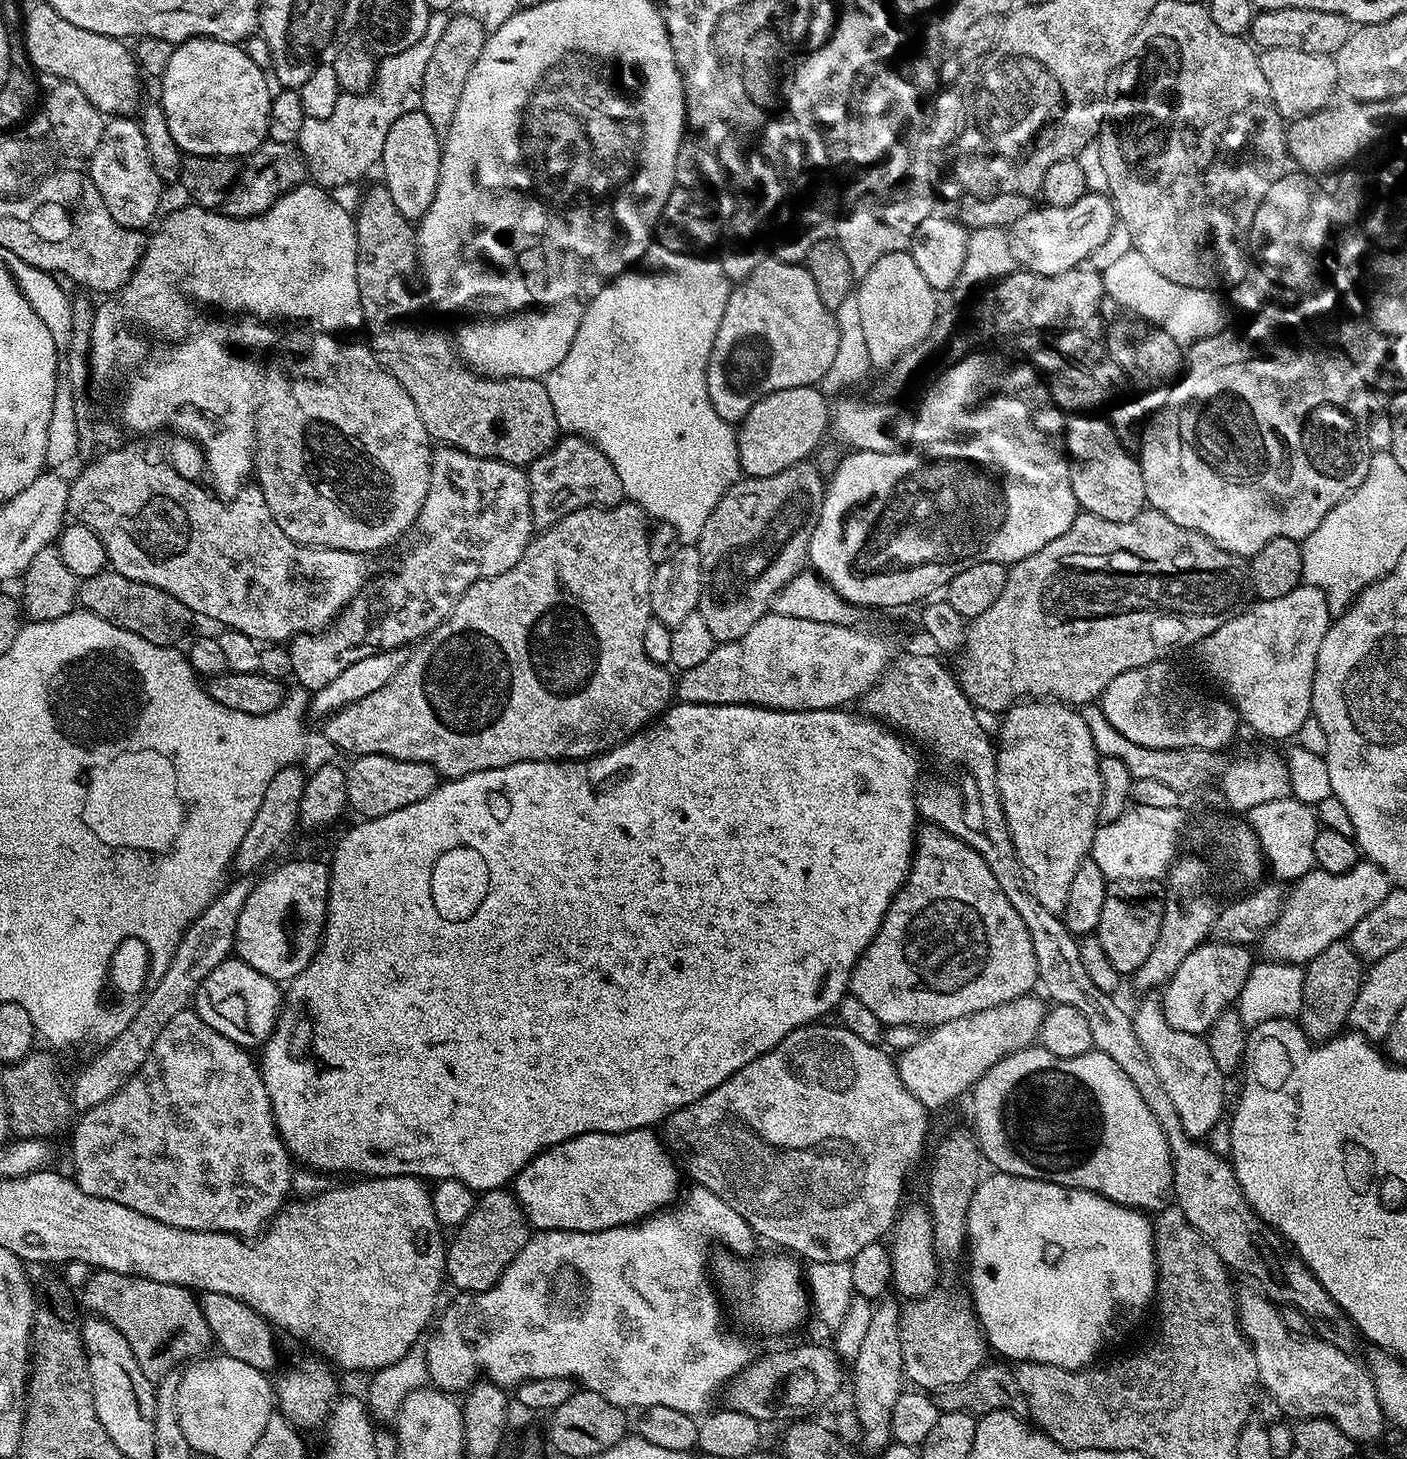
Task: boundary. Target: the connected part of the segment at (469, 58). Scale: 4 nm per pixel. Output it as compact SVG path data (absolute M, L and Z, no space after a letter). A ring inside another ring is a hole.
M471 14L453 15L449 19L442 38L434 46L434 55L426 65L426 75L422 78L422 98L419 111L430 118L434 130L445 133L450 130L450 122L454 122L454 110L458 110L458 102L462 98L462 89L466 87L466 78L470 78L470 70L474 70L474 62L478 62L478 54L482 54L482 46L486 33L482 22Z

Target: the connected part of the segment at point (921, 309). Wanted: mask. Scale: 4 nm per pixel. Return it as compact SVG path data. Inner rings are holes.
M909 251L882 254L882 258L870 266L870 274L859 277L854 295L858 298L870 362L876 370L891 368L903 352L927 340L938 319L938 292L926 282L925 275L918 270Z

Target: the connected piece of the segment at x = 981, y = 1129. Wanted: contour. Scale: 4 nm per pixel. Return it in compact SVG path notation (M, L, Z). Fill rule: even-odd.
M1039 1046L1020 1048L1017 1052L1002 1057L994 1066L990 1066L990 1070L986 1070L983 1078L976 1081L971 1089L971 1096L972 1124L970 1123L970 1128L975 1135L976 1143L980 1145L982 1154L995 1171L1005 1172L1011 1176L1054 1182L1058 1188L1090 1190L1099 1196L1104 1196L1110 1202L1137 1209L1145 1214L1159 1212L1173 1199L1172 1151L1168 1145L1166 1134L1162 1130L1158 1118L1154 1118L1154 1114L1150 1114L1150 1106L1146 1106L1146 1102L1142 1102L1142 1094L1138 1094L1134 1082L1130 1082L1130 1078L1126 1078L1125 1072L1111 1058L1106 1058L1106 1054L1093 1050L1078 1058L1058 1058L1058 1054L1050 1054L1050 1050Z

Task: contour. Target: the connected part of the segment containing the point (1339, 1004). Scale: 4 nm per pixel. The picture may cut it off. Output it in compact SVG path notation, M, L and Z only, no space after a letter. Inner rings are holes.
M1339 940L1322 954L1308 961L1303 969L1304 981L1300 984L1300 1016L1298 1027L1304 1031L1304 1037L1313 1045L1324 1044L1333 1040L1345 1031L1350 1006L1354 1006L1354 998L1358 998L1358 990L1362 983L1362 961L1356 955L1351 943Z

